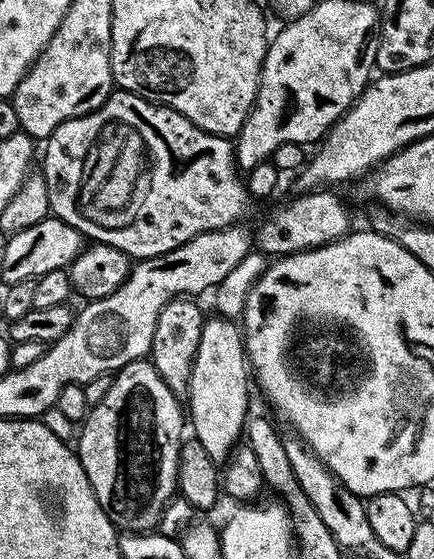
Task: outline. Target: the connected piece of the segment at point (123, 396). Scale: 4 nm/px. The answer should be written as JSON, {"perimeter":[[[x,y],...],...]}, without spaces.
{"perimeter":[[[149,359],[132,361],[130,365],[118,369],[111,383],[111,391],[107,391],[107,395],[103,395],[103,399],[90,408],[80,426],[75,452],[95,491],[95,499],[99,499],[99,507],[103,507],[118,530],[147,533],[162,524],[165,509],[177,493],[179,451],[183,440],[181,428],[186,428],[186,425],[182,402],[171,391],[171,387],[163,383],[159,371],[155,371]]]}

